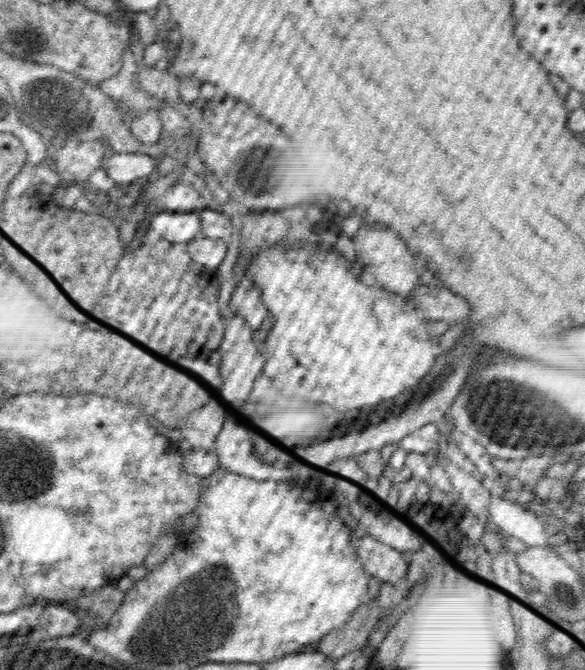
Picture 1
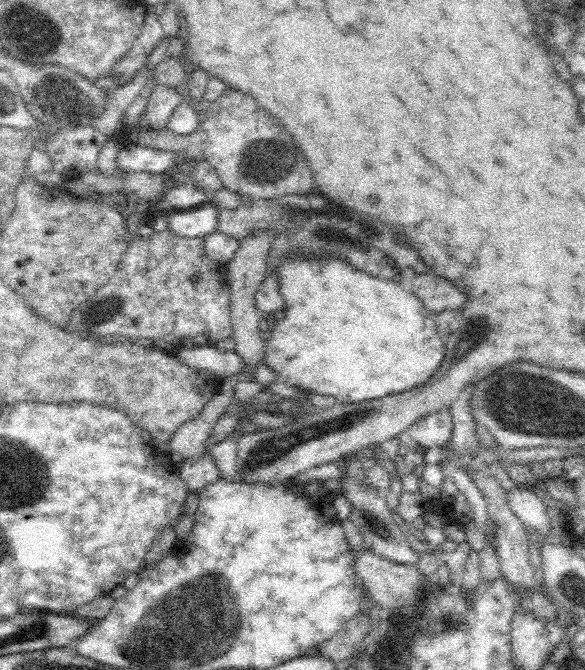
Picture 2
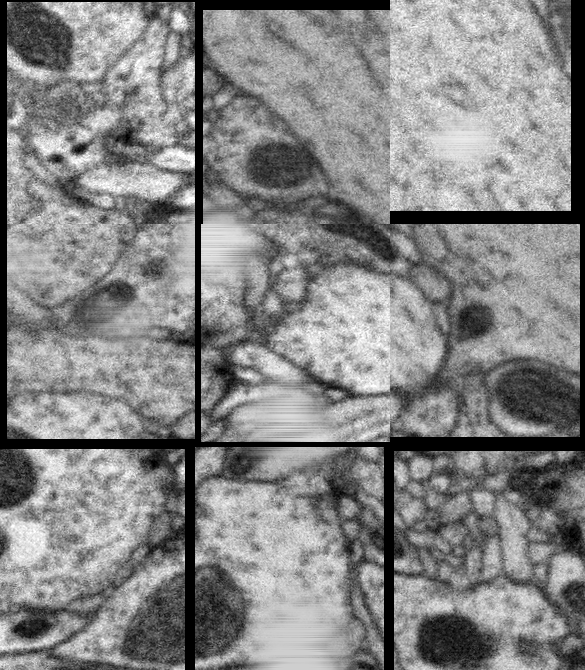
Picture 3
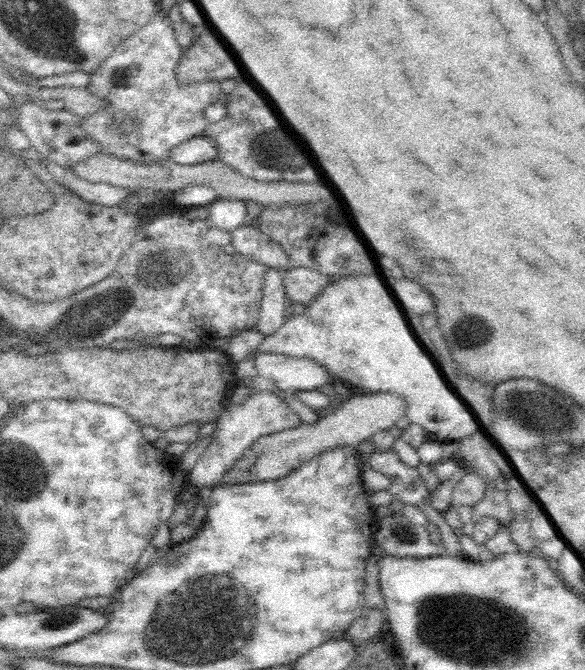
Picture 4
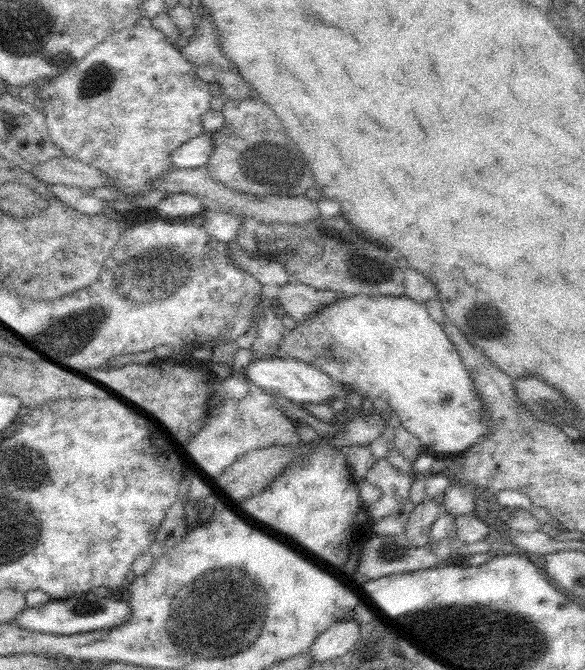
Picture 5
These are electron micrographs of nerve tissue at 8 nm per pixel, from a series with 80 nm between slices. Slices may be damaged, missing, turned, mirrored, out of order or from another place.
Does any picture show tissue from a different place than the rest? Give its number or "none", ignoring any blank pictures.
none

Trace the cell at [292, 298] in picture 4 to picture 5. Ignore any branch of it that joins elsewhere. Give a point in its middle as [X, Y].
[304, 303]

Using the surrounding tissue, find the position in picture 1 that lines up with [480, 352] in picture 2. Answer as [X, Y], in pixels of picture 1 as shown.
[474, 360]

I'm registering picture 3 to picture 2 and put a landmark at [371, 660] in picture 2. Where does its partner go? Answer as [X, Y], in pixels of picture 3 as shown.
[364, 667]

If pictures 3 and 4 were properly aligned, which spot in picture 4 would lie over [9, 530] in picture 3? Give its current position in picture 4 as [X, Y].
[23, 529]

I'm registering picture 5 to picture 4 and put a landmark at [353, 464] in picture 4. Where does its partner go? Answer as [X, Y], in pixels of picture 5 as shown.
[343, 479]

